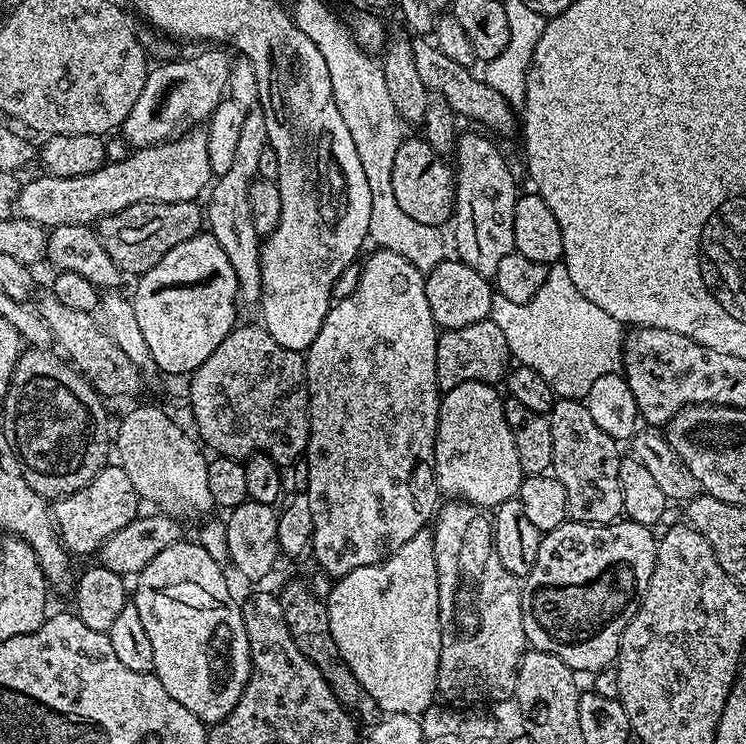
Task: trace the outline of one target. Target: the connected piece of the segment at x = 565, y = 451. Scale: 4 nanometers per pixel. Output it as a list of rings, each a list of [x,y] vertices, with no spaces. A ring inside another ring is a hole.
[[[557,399],[547,417],[550,438],[554,438],[554,458],[550,472],[566,489],[568,520],[583,524],[615,524],[624,516],[622,486],[618,478],[621,445],[594,423],[584,400]]]

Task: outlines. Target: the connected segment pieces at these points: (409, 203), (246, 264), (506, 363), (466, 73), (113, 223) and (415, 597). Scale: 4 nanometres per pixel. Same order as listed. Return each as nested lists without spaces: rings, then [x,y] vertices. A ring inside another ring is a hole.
[[[406,138],[394,154],[394,168],[390,170],[390,186],[394,188],[394,199],[406,218],[414,218],[426,226],[440,228],[451,221],[456,207],[456,174],[451,163],[435,152],[423,138]]]
[[[259,106],[251,107],[245,111],[242,131],[238,137],[238,146],[234,148],[232,155],[234,162],[230,165],[230,170],[226,170],[226,174],[222,174],[215,181],[207,193],[209,196],[208,208],[206,204],[206,224],[212,236],[218,238],[218,246],[222,246],[222,250],[226,250],[226,258],[230,258],[230,266],[234,266],[234,274],[238,278],[240,287],[238,300],[241,305],[256,306],[260,303],[262,236],[256,232],[254,222],[251,220],[248,191],[250,191],[253,181],[257,179],[258,158],[261,156],[262,150],[266,150],[268,147],[270,145],[266,134],[264,110]]]
[[[491,319],[470,326],[449,328],[439,333],[436,341],[436,381],[447,390],[466,382],[499,385],[510,371],[510,353],[502,330]]]
[[[428,38],[417,39],[420,41],[412,44],[414,66],[418,66],[418,75],[433,97],[445,100],[457,117],[464,119],[465,116],[468,120],[477,120],[481,129],[489,128],[484,129],[489,133],[501,132],[508,136],[515,128],[517,131],[518,116],[517,113],[516,116],[512,113],[515,112],[513,105],[506,98],[502,98],[502,94],[498,94],[494,86],[490,86],[483,78],[478,78],[477,73],[475,76],[472,68],[463,68],[458,66],[458,62],[446,58],[446,54],[442,54],[442,50],[438,50],[431,39],[424,39]]]
[[[138,202],[134,206],[126,206],[118,214],[104,216],[95,225],[102,246],[106,246],[106,254],[114,258],[114,262],[126,274],[133,272],[139,278],[150,266],[158,266],[162,262],[162,254],[167,254],[178,246],[178,242],[186,242],[186,238],[194,238],[202,230],[202,208],[196,202]]]
[[[425,530],[414,534],[414,538],[410,538],[410,542],[406,542],[406,546],[398,546],[398,550],[390,558],[383,560],[381,564],[367,564],[339,577],[333,583],[326,603],[330,618],[330,635],[334,638],[334,646],[338,646],[346,666],[350,666],[350,670],[354,670],[354,678],[358,678],[358,682],[362,682],[362,686],[366,686],[366,694],[370,694],[370,698],[374,698],[374,702],[378,702],[381,713],[394,716],[406,714],[420,718],[424,711],[434,704],[438,696],[436,679],[438,678],[438,658],[442,650],[440,615],[438,614],[438,566],[434,562],[434,542],[431,531]]]

